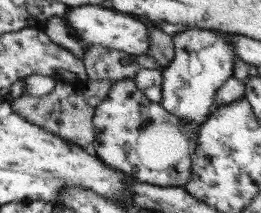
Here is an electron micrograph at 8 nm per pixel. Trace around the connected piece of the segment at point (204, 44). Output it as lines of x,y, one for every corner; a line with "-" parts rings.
187,29
173,35
174,56
168,66
162,70
161,97
159,105
191,125
200,126
213,110
214,96
219,86
231,77
235,54
230,40
214,31

